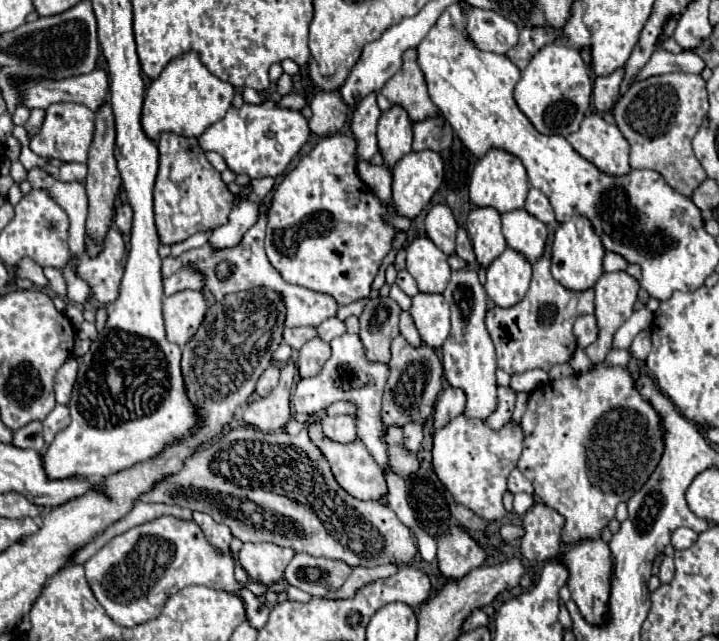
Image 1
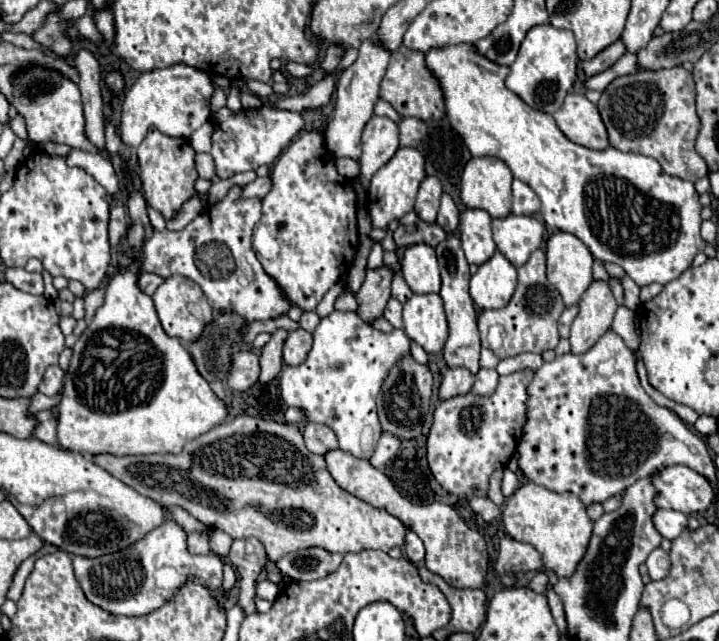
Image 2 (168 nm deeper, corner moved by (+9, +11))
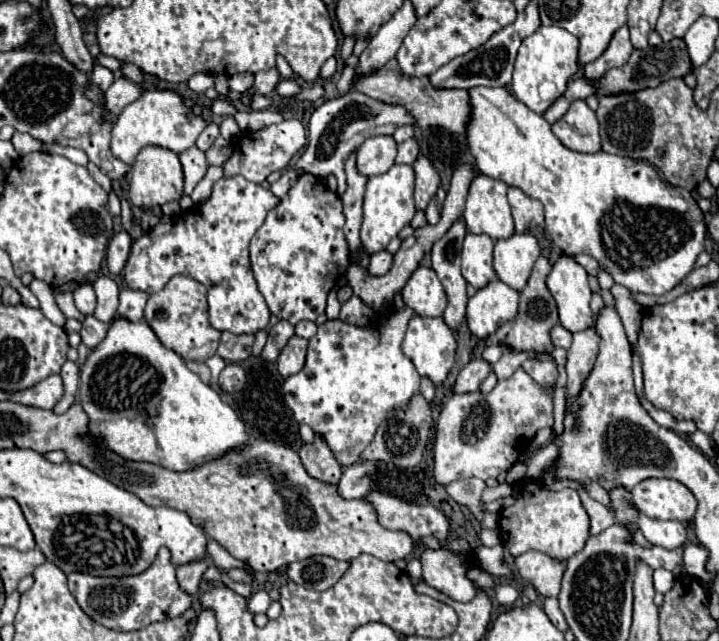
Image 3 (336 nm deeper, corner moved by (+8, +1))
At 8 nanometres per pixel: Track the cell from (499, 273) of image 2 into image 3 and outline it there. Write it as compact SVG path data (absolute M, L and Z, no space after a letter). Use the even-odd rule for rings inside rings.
M501 280L489 282L467 302L467 326L475 338L485 340L503 322L515 318L519 294Z

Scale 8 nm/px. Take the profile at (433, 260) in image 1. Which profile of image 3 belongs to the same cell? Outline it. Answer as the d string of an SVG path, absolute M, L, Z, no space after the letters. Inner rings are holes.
M419 266L411 274L405 288L401 290L401 296L403 296L403 302L409 308L413 308L415 314L419 316L437 318L443 314L447 306L447 296L435 270L423 268L423 266Z

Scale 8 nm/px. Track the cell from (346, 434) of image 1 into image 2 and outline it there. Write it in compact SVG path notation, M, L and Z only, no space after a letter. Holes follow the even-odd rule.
M312 420L304 428L304 440L310 452L316 452L316 454L326 454L330 448L338 448L334 430L326 424L318 424Z

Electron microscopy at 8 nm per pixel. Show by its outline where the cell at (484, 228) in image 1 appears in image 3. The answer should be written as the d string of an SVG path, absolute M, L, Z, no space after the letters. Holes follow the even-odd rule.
M467 234L463 244L463 278L475 290L487 286L497 278L493 270L493 242L489 236Z

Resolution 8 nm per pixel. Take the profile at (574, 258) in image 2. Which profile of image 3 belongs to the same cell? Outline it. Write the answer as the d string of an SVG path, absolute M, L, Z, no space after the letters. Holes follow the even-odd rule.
M561 256L547 276L547 286L559 308L559 324L565 330L581 332L593 326L595 318L589 308L591 288L583 266L569 256Z

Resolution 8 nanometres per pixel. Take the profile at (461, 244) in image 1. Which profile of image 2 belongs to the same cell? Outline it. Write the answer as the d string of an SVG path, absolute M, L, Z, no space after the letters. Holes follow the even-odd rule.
M444 194L442 200L440 200L440 210L438 210L436 224L442 226L446 234L456 234L458 222L460 220L458 220L458 208L456 208L456 204L454 204L454 200L448 194Z

